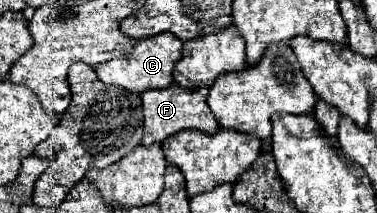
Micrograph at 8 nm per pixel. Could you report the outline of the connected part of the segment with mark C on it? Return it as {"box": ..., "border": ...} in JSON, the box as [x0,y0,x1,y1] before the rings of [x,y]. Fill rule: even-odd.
{"box":[95,32,183,94],"border":[[[163,32],[163,34],[135,42],[133,52],[127,56],[97,64],[95,72],[101,82],[123,86],[125,90],[131,90],[135,94],[141,94],[143,90],[149,90],[149,88],[167,88],[167,84],[173,82],[173,66],[181,58],[181,48],[183,48],[183,42],[177,36],[173,36],[171,32]]]}

